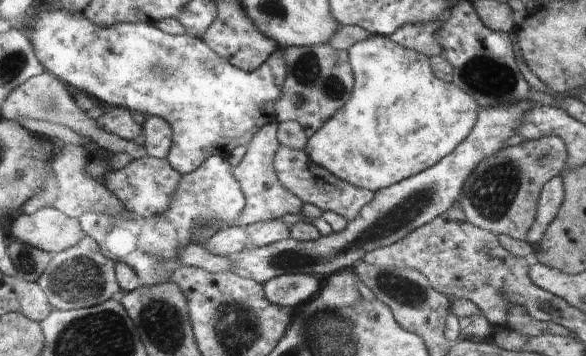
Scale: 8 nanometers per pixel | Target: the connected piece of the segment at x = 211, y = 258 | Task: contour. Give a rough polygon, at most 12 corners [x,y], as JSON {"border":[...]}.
{"border":[[202,244],[179,249],[177,261],[209,273],[231,272],[231,259]]}

